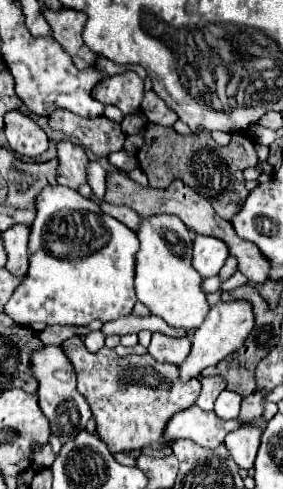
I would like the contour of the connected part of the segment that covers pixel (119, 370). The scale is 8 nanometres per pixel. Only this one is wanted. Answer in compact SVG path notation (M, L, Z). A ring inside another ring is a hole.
M78 335L66 339L62 349L78 375L78 391L92 407L96 419L96 435L108 445L112 453L144 447L158 451L168 447L170 441L164 437L168 421L178 411L192 407L200 395L200 379L194 377L180 381L178 365L156 363L156 359L152 359L148 353L118 357L114 349L108 347L100 349L98 353L90 353ZM146 427L150 427L150 431Z

